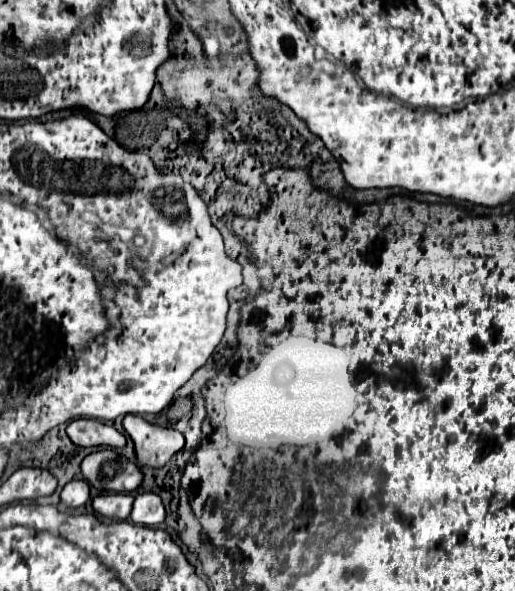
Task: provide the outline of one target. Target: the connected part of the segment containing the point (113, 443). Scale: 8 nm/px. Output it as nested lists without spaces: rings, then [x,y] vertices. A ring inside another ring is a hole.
[[[78,418],[68,424],[66,432],[68,432],[70,440],[82,448],[108,446],[112,450],[122,450],[126,446],[126,438],[114,426],[102,424],[98,420]]]

